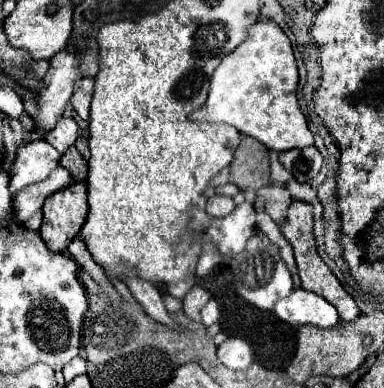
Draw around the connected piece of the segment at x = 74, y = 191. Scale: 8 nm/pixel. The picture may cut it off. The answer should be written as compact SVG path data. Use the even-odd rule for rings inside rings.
M74 183L72 187L66 187L64 191L48 197L42 211L44 219L40 235L50 251L62 253L70 245L70 241L80 233L86 221L86 185Z

